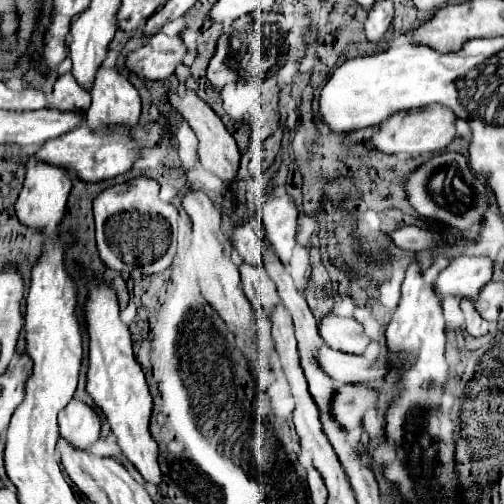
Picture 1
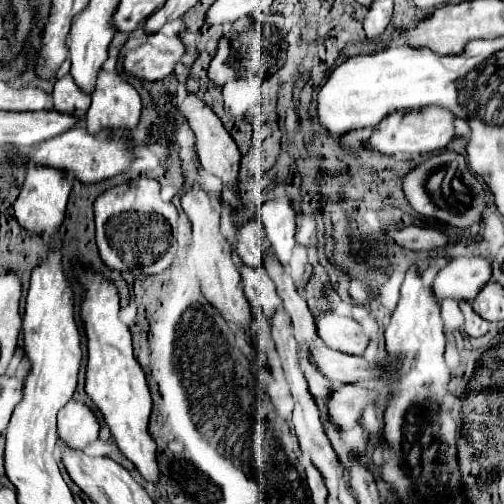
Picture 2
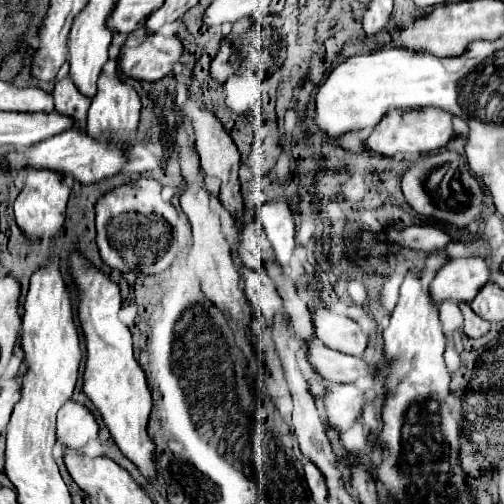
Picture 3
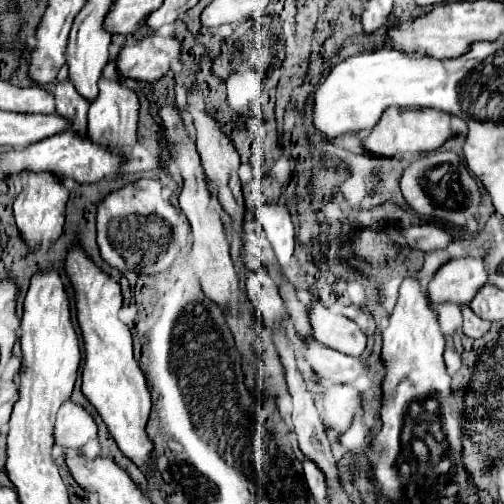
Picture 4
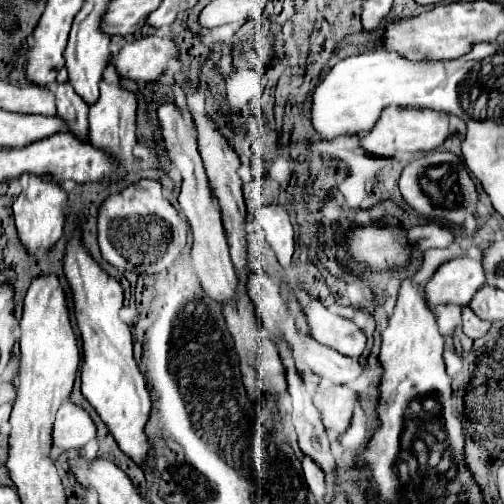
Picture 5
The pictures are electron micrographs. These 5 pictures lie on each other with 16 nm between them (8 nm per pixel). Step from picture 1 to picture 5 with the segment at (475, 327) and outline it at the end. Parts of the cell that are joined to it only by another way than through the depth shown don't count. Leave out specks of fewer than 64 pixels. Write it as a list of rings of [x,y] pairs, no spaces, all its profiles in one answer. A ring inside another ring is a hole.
[[[468,306],[462,308],[462,326],[468,338],[482,338],[490,330],[490,322],[476,318]]]

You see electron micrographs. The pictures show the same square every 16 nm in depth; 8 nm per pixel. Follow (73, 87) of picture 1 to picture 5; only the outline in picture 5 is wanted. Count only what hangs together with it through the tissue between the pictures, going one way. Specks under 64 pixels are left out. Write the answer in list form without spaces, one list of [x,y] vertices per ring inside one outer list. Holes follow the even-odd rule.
[[[66,84],[56,86],[56,110],[62,120],[68,120],[68,130],[76,132],[80,140],[88,138],[88,104],[74,92],[74,88]]]

